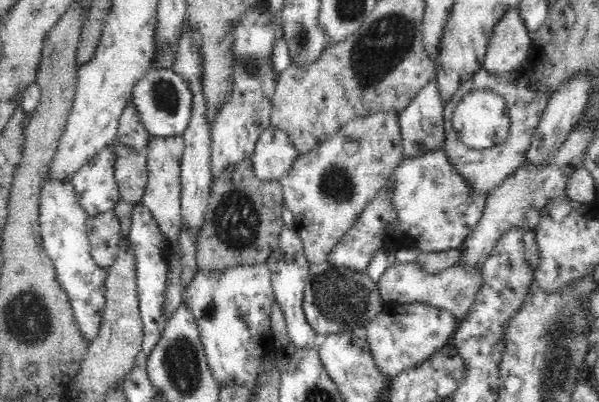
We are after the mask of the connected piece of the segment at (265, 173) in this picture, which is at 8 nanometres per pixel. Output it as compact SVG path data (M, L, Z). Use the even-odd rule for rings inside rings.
M271 126L259 136L255 152L249 160L259 180L277 181L293 166L298 156L287 133Z

